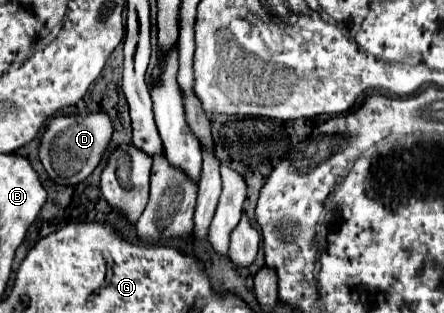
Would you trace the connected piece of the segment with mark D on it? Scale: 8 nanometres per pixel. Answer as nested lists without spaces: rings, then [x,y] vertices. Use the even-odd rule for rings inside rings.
[[[91,113],[85,117],[79,115],[53,117],[41,139],[41,147],[39,147],[41,163],[55,183],[61,185],[81,183],[99,165],[101,155],[105,153],[105,147],[111,139],[111,133],[113,133],[113,125],[105,113]]]

